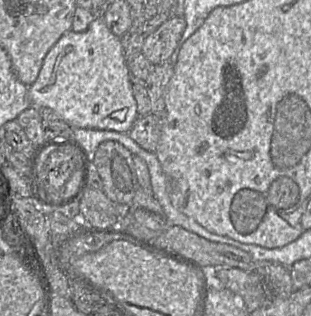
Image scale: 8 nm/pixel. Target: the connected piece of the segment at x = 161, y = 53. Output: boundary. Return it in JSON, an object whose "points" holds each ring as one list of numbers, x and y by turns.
{"points":[[174,16,147,35,142,46,142,54,153,65,158,65,171,57,186,27,184,16]]}

